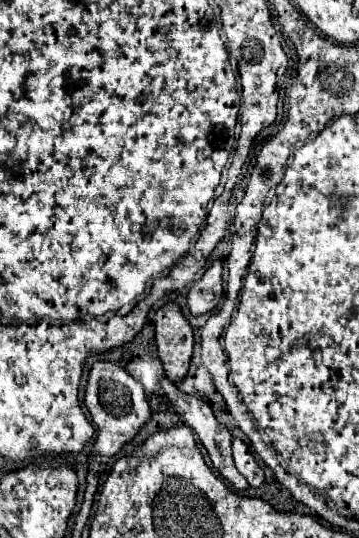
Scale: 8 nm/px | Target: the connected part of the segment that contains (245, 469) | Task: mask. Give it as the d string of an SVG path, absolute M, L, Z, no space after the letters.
M233 437L231 447L233 447L233 461L235 461L235 467L239 469L239 473L249 481L251 487L259 487L263 483L263 469L255 461L253 453L249 451L249 447L237 437Z

